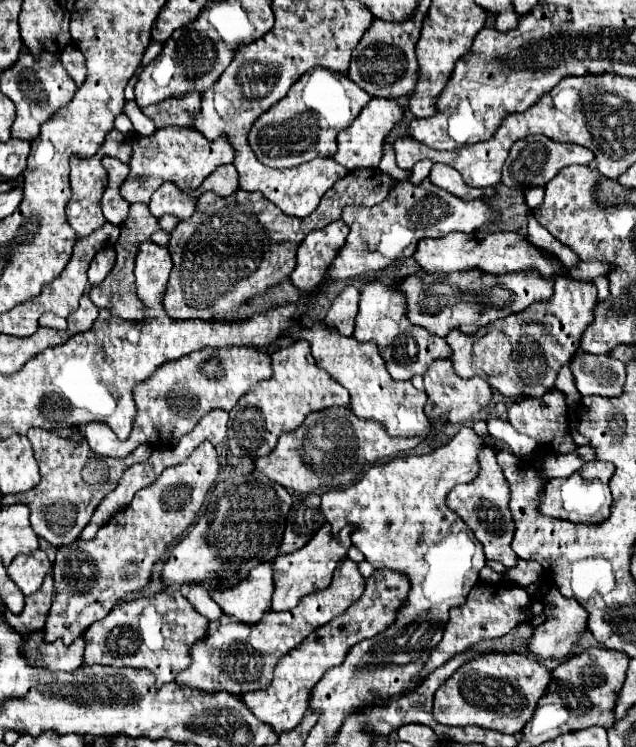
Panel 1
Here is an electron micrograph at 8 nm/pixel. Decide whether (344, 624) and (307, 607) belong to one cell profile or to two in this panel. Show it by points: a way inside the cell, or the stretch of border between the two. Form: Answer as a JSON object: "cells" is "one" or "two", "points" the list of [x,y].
{"cells":"two","points":[[308,638],[314,630],[319,629],[320,626],[325,626],[327,623],[332,622],[334,618],[344,614],[358,600]]}

